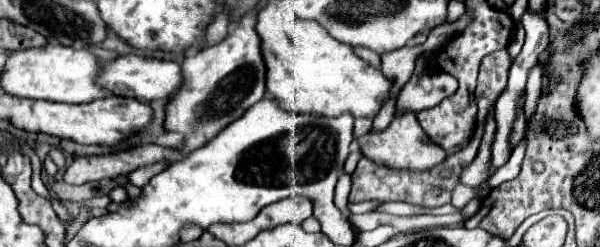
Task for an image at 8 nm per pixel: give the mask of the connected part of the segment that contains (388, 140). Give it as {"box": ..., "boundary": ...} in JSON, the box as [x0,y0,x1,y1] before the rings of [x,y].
{"box":[358,112,446,170],"boundary":[[[404,112],[398,118],[390,122],[388,128],[382,132],[368,132],[366,136],[358,138],[360,150],[366,158],[380,162],[390,168],[410,168],[410,170],[428,170],[436,164],[440,164],[446,158],[446,152],[436,146],[422,130],[422,126],[416,122],[416,116],[412,112]]]}

